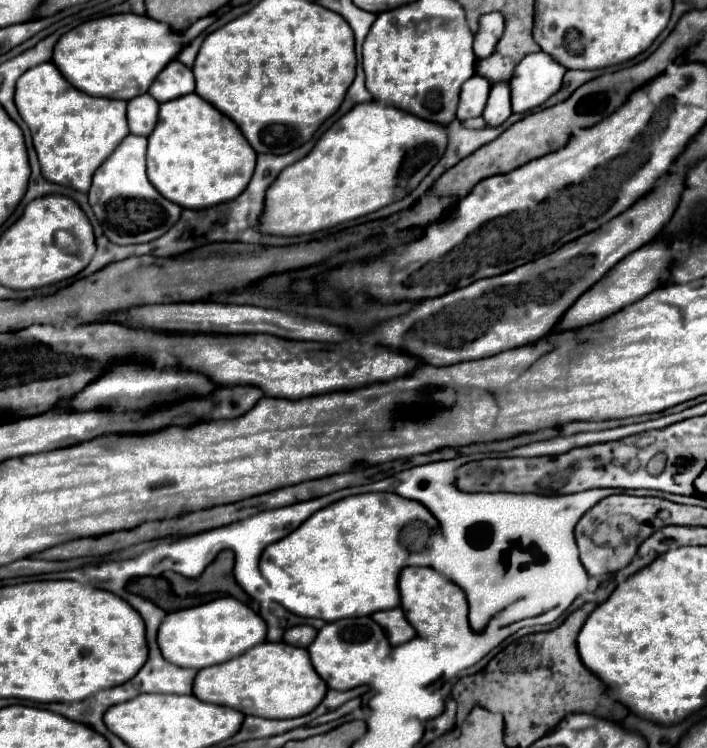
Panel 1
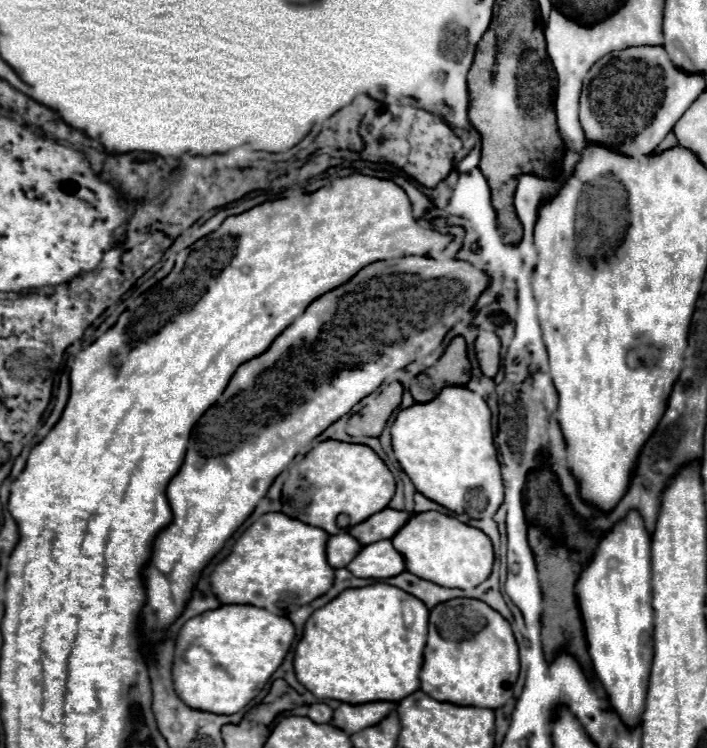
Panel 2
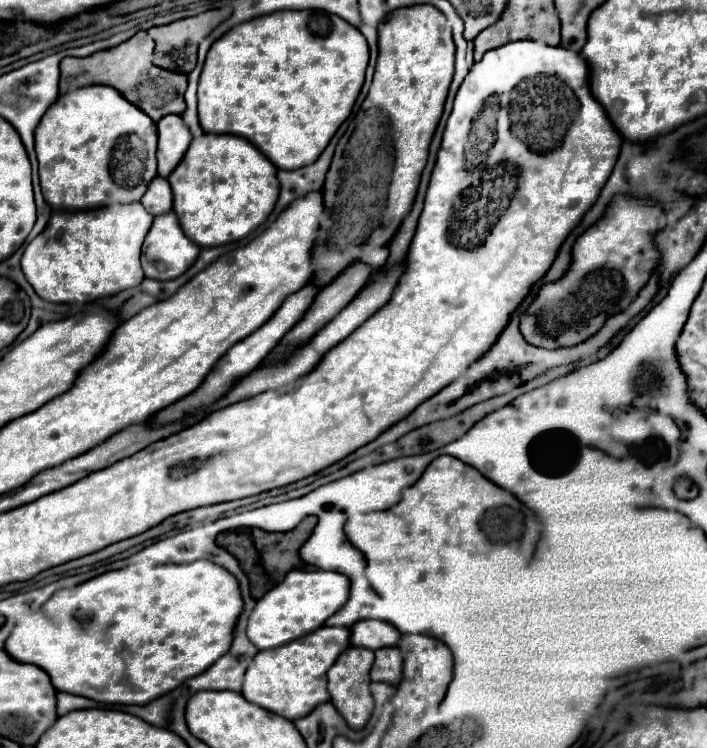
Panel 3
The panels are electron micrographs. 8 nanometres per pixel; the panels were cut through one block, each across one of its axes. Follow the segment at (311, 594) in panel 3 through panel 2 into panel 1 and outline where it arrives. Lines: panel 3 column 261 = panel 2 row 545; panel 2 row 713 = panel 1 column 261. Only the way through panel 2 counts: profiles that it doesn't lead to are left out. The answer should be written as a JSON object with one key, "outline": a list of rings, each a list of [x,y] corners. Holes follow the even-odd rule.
{"outline":[[[222,596],[212,602],[170,612],[158,630],[158,646],[164,658],[184,668],[208,668],[228,662],[256,644],[266,642],[268,626],[260,614],[232,596]]]}

